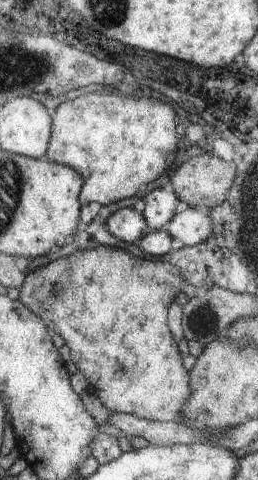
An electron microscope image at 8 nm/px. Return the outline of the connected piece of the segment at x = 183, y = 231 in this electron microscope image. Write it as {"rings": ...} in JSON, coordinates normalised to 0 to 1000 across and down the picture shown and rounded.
{"rings":[[[729,429],[717,440],[678,444],[624,477],[647,481],[671,498],[690,498],[713,513],[764,513],[822,490],[822,460],[810,440]]]}

